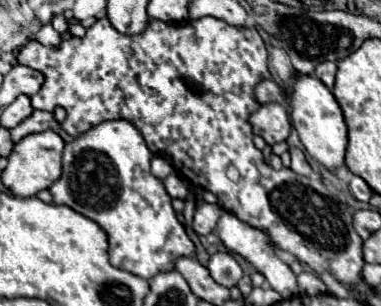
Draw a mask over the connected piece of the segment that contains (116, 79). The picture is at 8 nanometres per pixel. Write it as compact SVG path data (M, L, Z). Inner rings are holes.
M215 17L193 19L185 25L169 25L153 19L143 33L127 37L119 33L109 19L99 19L87 29L85 37L61 41L59 49L29 41L19 51L17 61L45 75L45 83L31 97L31 105L43 111L53 111L57 105L65 107L67 119L63 129L71 137L79 137L103 121L129 119L139 129L153 155L165 157L195 187L215 193L219 207L231 211L253 227L265 229L277 249L293 253L319 275L329 271L339 283L357 285L363 279L363 239L353 229L353 213L349 207L319 181L301 177L287 167L275 171L253 145L249 115L261 107L253 97L253 91L259 81L271 77L267 69L267 49L255 27L237 29ZM231 165L239 171L239 181L227 177L227 167Z

